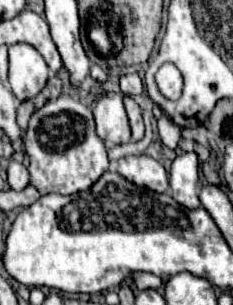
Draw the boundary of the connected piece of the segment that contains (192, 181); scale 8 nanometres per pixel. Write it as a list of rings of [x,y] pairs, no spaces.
[[[193,152],[179,154],[169,170],[171,196],[185,208],[199,208],[199,158]]]

